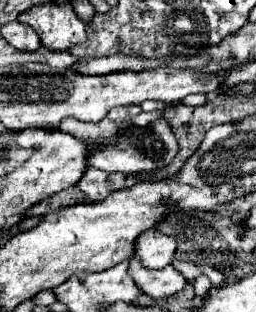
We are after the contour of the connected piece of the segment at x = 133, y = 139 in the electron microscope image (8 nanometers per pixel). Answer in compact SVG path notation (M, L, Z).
M164 116L154 120L152 124L148 124L144 128L124 126L122 132L120 132L120 124L112 122L110 118L104 118L104 120L94 122L94 124L78 122L76 118L64 118L64 122L60 122L58 130L68 132L74 138L92 142L92 150L88 152L88 162L90 162L90 166L106 170L106 172L122 172L122 174L130 176L130 174L140 174L140 172L164 168L178 152L174 132L172 132L172 128Z

